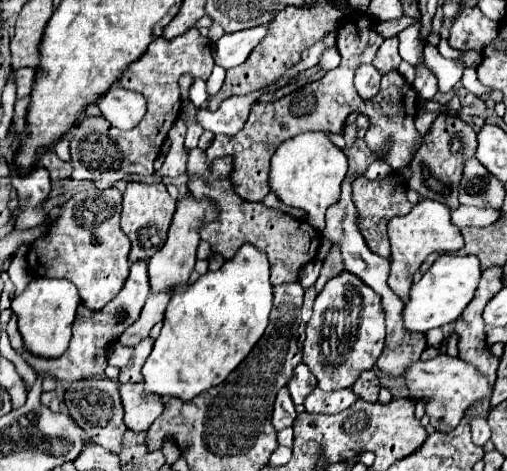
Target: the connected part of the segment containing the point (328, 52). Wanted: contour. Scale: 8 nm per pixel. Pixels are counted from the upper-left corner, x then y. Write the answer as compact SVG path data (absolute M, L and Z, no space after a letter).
M327 47L327 49L323 51L323 55L321 55L321 59L319 59L317 65L319 65L323 71L329 71L329 69L335 69L335 67L339 65L339 61L341 61L339 51L337 51L335 47Z

